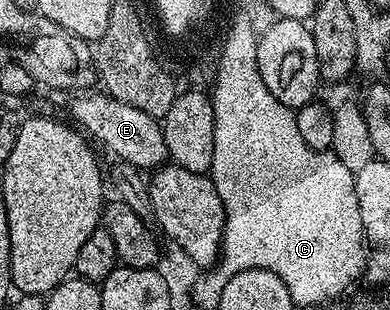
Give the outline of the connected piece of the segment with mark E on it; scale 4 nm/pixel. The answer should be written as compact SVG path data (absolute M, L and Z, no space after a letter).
M78 92L73 95L70 112L75 120L72 120L87 135L92 134L104 144L114 154L113 157L142 172L155 170L169 159L159 119L141 111L140 108L129 107L105 92L90 93L94 92Z

